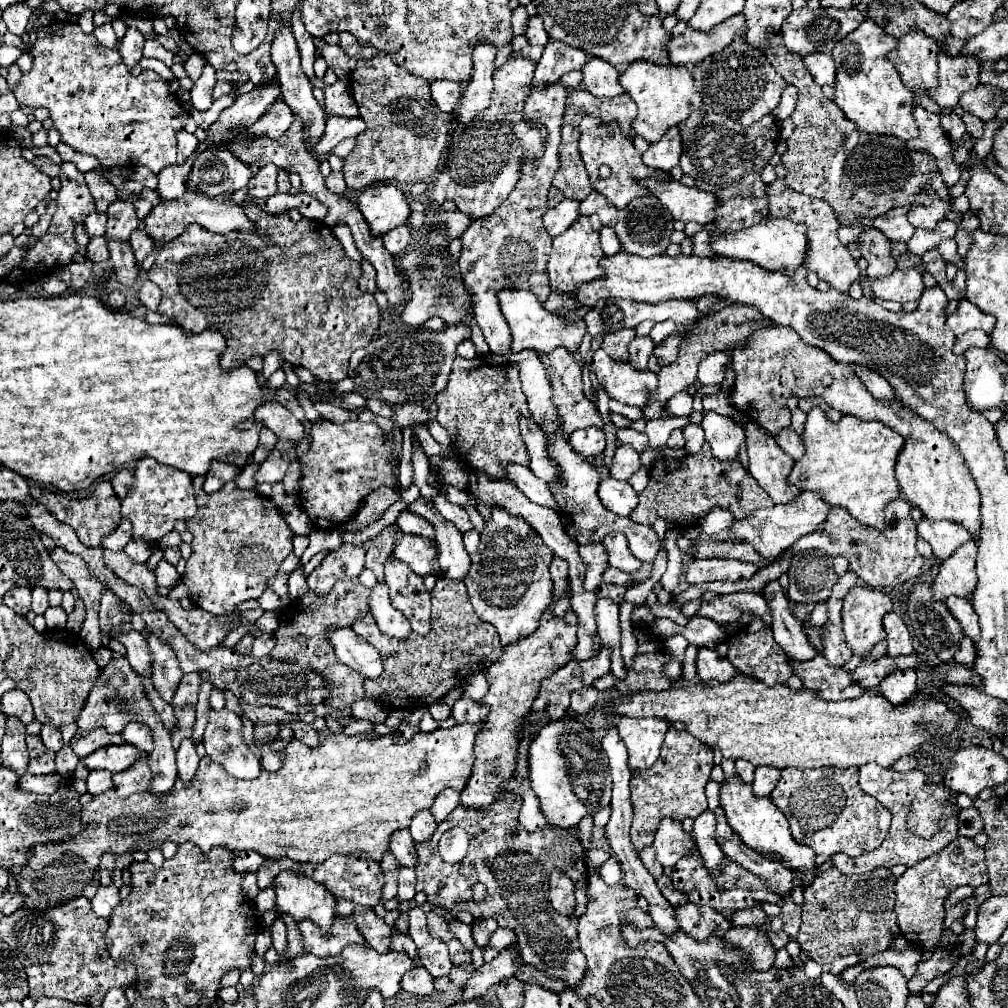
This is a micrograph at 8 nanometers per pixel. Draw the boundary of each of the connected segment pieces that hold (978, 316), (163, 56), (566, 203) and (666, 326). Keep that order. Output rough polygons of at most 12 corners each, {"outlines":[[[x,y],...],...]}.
{"outlines":[[[966,298],[946,326],[960,338],[968,330],[992,332],[994,318]],[[146,40],[144,56],[172,66],[172,52],[156,40]],[[562,200],[542,226],[554,238],[578,218],[578,202]],[[672,320],[656,324],[650,338],[654,344],[662,344],[675,329]]]}

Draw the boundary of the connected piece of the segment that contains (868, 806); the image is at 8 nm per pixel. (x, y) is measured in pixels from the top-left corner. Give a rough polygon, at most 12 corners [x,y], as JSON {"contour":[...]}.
{"contour":[[858,768],[782,770],[770,798],[794,840],[856,858],[890,812]]}

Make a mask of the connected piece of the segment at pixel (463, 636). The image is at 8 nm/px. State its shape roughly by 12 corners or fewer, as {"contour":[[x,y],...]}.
{"contour":[[440,576],[430,632],[384,656],[366,698],[426,708],[502,646],[464,582]]}

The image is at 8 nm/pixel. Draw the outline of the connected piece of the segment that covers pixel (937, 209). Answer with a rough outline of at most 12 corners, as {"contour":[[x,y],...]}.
{"contour":[[932,186],[922,192],[930,204],[912,204],[908,222],[918,228],[934,228],[944,220],[948,202]]}

